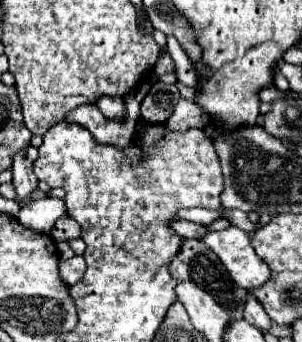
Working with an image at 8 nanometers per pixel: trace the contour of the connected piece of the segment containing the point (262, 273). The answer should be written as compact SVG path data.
M231 226L223 232L207 230L199 240L219 256L237 286L251 290L271 278L269 266L251 248L247 232Z

